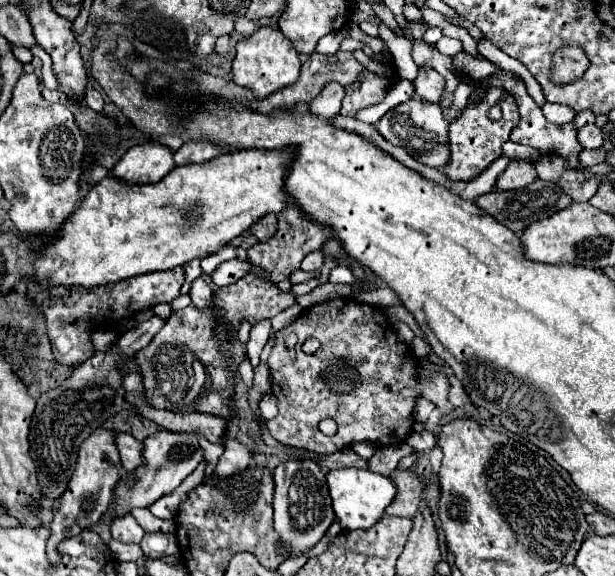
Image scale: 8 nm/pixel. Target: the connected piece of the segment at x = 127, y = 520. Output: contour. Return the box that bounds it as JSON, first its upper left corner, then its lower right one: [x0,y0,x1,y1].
[111,514,145,544]

